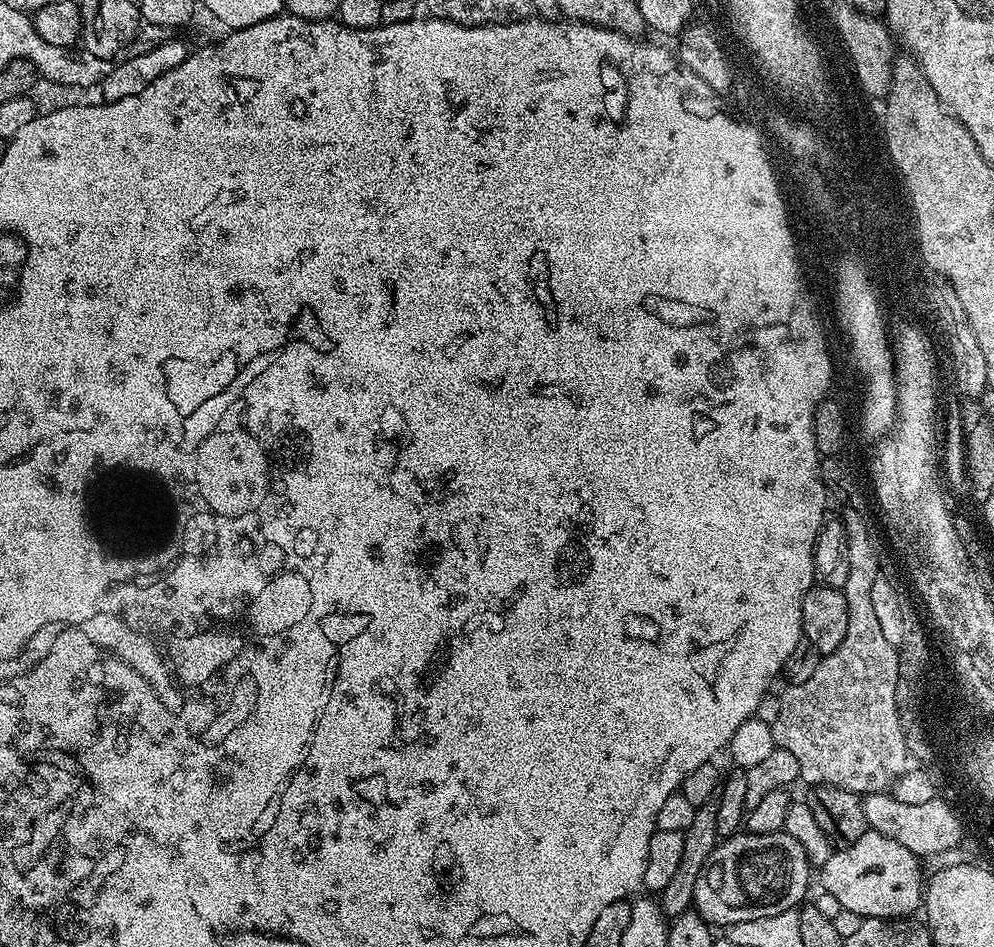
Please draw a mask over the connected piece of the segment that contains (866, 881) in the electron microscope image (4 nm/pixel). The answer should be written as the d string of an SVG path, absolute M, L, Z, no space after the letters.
M869 830L858 838L858 842L837 847L832 857L819 869L823 891L834 894L841 908L854 910L861 918L878 918L879 920L902 920L913 915L912 911L922 904L922 893L926 884L920 881L921 861L906 846L894 842L894 838L886 838L875 830Z

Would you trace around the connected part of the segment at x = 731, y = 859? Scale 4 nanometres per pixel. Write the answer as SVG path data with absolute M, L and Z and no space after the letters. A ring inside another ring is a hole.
M741 830L735 836L723 837L708 856L694 886L694 910L707 924L713 926L727 926L782 914L786 910L796 908L805 899L803 896L808 892L808 871L810 865L806 852L802 850L802 846L798 846L798 842L794 842L794 838L790 838L788 832L781 830L770 834L754 834Z

